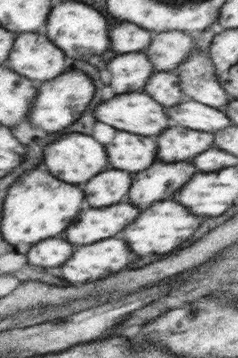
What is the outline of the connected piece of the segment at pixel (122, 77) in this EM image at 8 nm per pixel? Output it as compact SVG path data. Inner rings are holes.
M145 51L121 54L109 60L107 69L111 73L111 87L115 93L131 93L143 89L155 71L152 61Z

